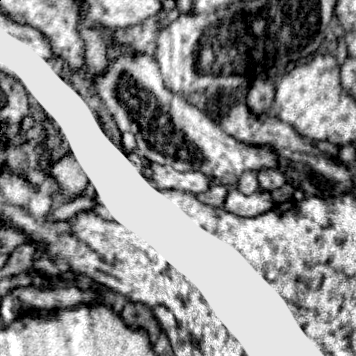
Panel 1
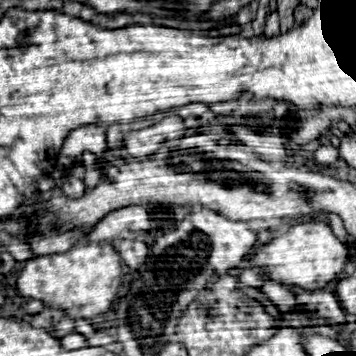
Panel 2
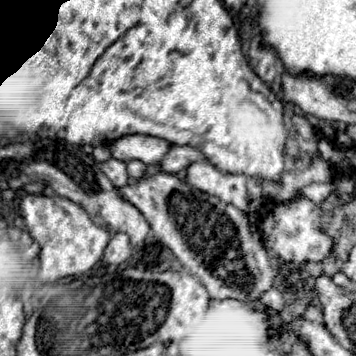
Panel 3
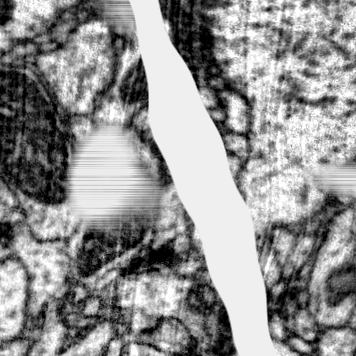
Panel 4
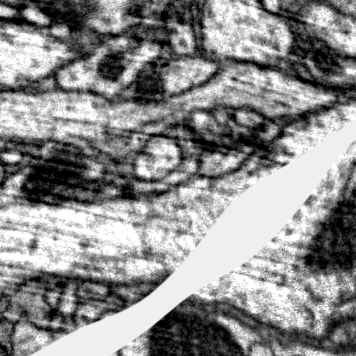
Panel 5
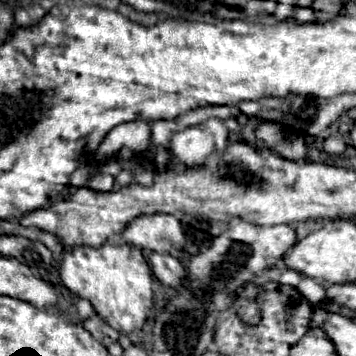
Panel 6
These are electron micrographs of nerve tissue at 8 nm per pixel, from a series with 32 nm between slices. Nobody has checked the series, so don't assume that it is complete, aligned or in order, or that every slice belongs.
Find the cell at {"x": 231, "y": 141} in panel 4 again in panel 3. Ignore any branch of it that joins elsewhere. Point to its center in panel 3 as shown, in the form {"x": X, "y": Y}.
{"x": 181, "y": 157}

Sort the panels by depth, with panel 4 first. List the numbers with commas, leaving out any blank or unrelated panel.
4, 3, 1, 2, 6, 5

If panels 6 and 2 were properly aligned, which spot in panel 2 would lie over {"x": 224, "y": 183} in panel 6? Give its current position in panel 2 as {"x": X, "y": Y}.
{"x": 181, "y": 171}

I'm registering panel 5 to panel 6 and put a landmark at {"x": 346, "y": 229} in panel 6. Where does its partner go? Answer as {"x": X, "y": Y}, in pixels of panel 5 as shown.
{"x": 6, "y": 81}

